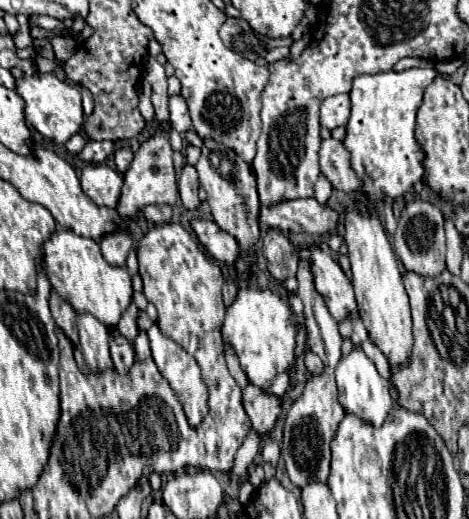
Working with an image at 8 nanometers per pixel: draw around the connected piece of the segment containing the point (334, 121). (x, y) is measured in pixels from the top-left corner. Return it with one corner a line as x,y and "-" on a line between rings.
346,93
324,99
324,103
320,107
320,123
322,123
322,127
334,129
334,127
346,125
348,117
350,117
350,107
352,107
350,97

